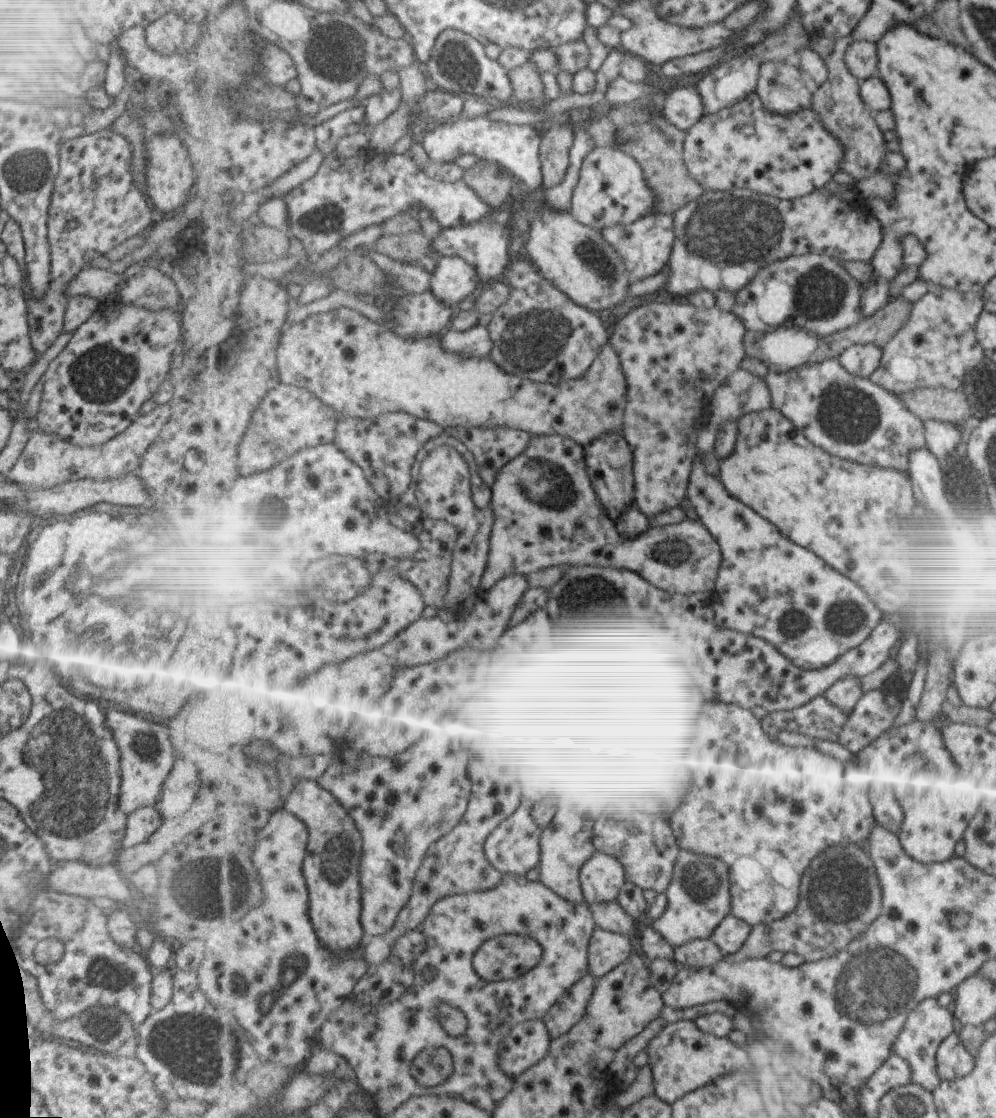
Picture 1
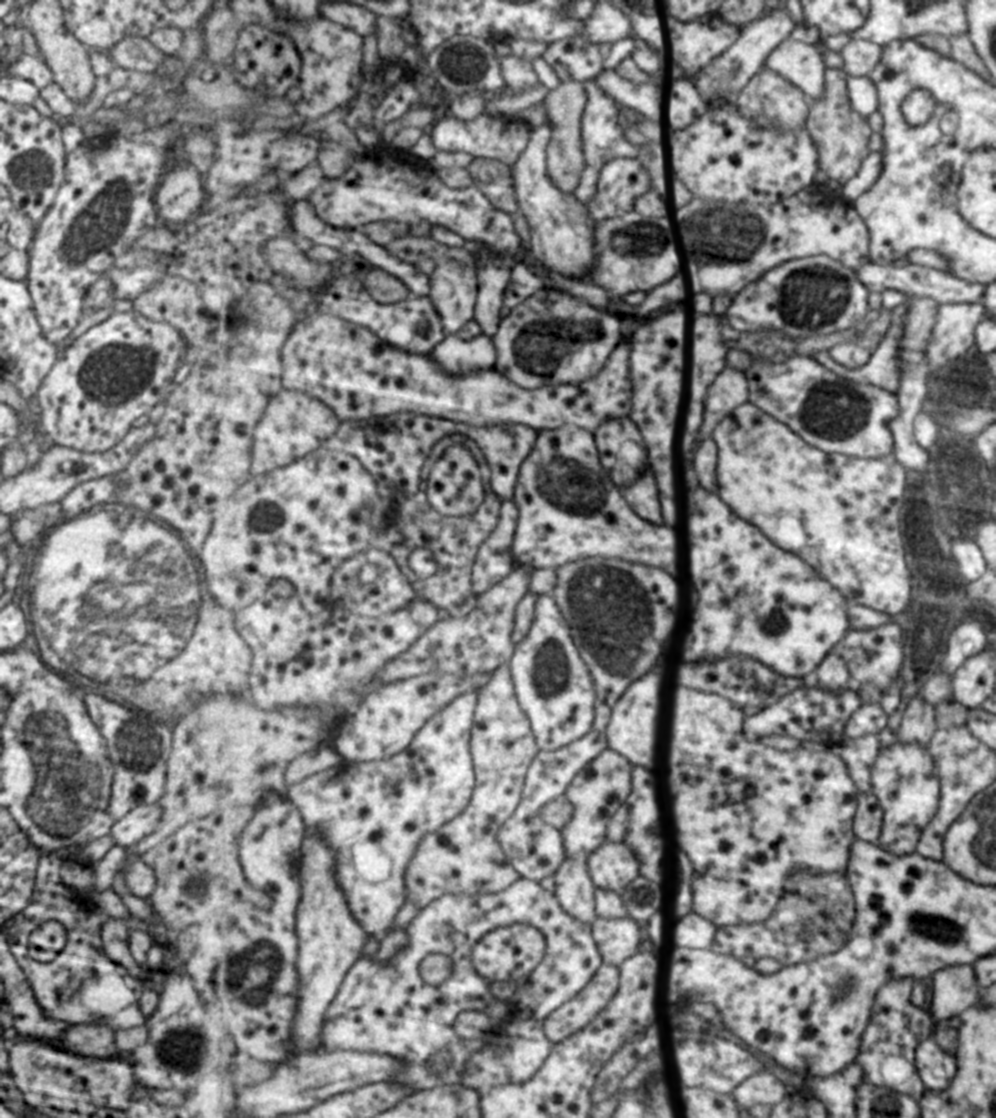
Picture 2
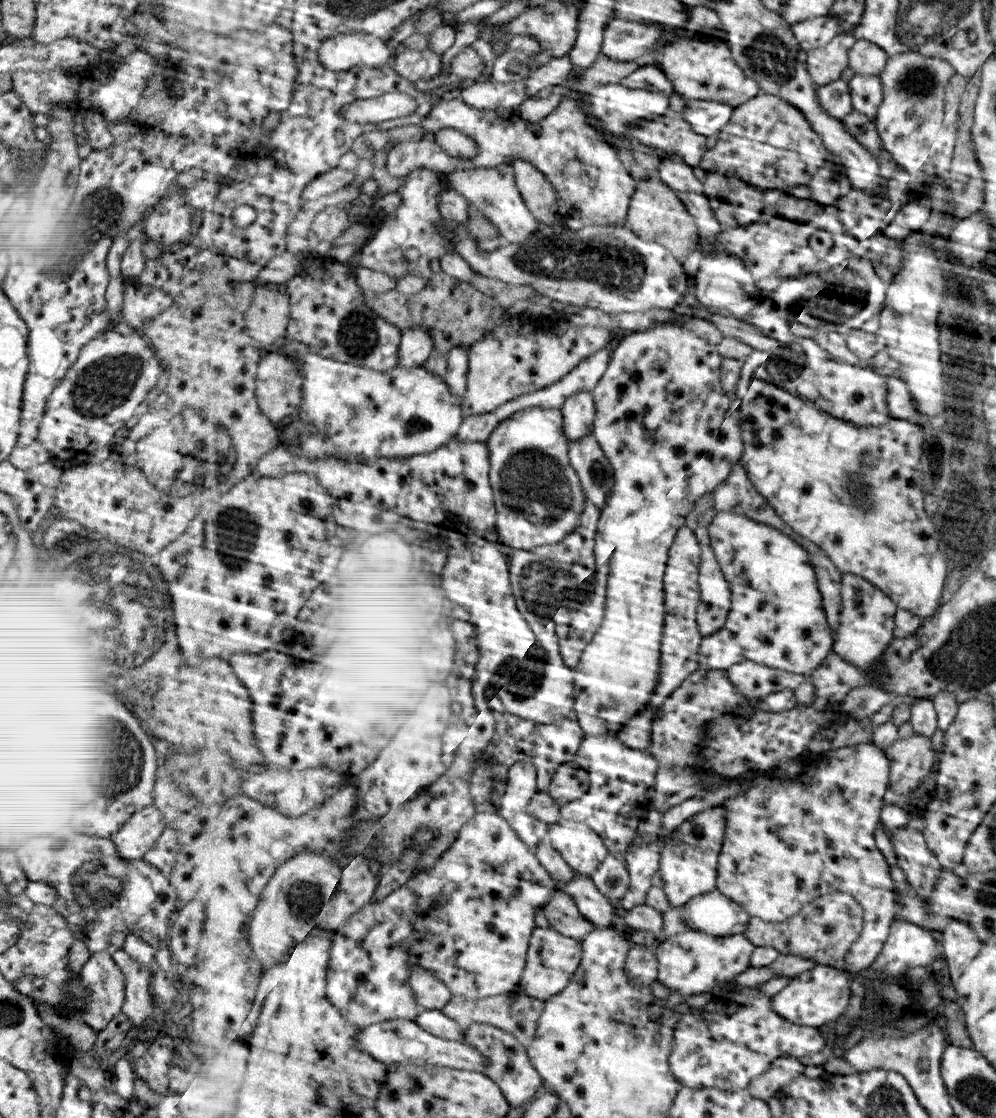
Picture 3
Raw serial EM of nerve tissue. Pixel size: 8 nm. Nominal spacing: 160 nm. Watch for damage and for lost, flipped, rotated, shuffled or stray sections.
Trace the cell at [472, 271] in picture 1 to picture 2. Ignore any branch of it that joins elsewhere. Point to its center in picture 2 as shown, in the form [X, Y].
[454, 288]

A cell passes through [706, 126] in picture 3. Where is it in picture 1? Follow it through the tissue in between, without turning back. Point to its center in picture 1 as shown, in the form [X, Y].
[684, 106]

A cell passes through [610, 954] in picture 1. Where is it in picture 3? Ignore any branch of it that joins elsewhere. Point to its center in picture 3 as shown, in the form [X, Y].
[595, 906]

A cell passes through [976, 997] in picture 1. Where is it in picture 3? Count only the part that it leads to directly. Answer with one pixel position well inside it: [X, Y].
[960, 945]

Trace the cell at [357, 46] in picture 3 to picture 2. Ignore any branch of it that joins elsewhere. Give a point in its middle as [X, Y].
[355, 16]

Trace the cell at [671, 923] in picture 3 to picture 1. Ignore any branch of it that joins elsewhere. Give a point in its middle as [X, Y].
[733, 934]

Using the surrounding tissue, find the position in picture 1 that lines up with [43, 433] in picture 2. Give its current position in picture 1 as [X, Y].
[33, 432]

